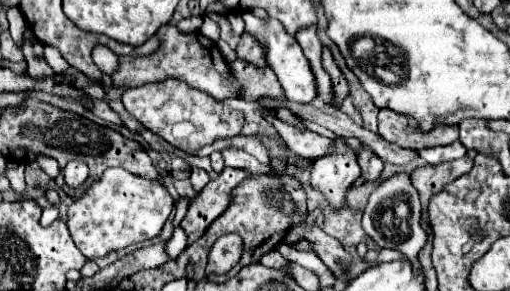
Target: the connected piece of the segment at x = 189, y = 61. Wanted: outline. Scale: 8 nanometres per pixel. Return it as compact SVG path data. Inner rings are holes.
M161 26L155 34L159 38L159 48L155 54L149 56L119 56L119 68L111 74L113 84L117 86L141 86L149 82L159 82L167 78L179 78L185 80L189 86L199 88L207 94L211 94L217 100L223 98L233 98L239 94L239 84L231 78L229 66L223 60L219 48L215 42L205 38L201 32L191 32L191 34L181 34L175 26Z

